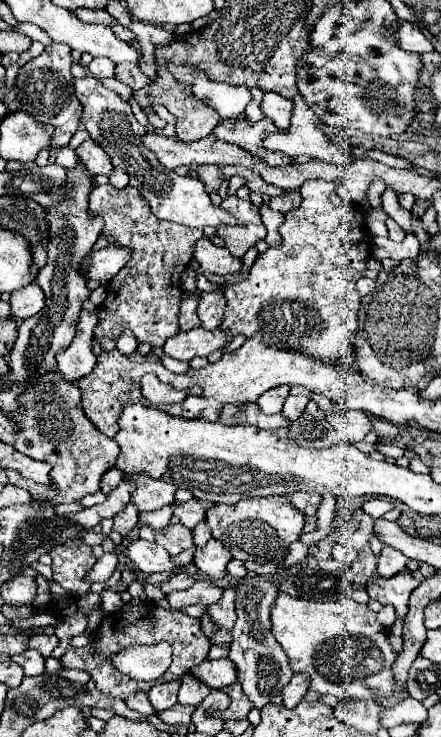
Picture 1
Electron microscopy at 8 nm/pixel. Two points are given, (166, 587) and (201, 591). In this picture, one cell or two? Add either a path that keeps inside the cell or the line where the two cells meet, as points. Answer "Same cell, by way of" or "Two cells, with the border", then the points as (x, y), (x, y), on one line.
Two cells, with the border (167, 597), (171, 593), (174, 593), (175, 591), (182, 591), (186, 590), (186, 588), (190, 588), (190, 586), (194, 585), (195, 581)

